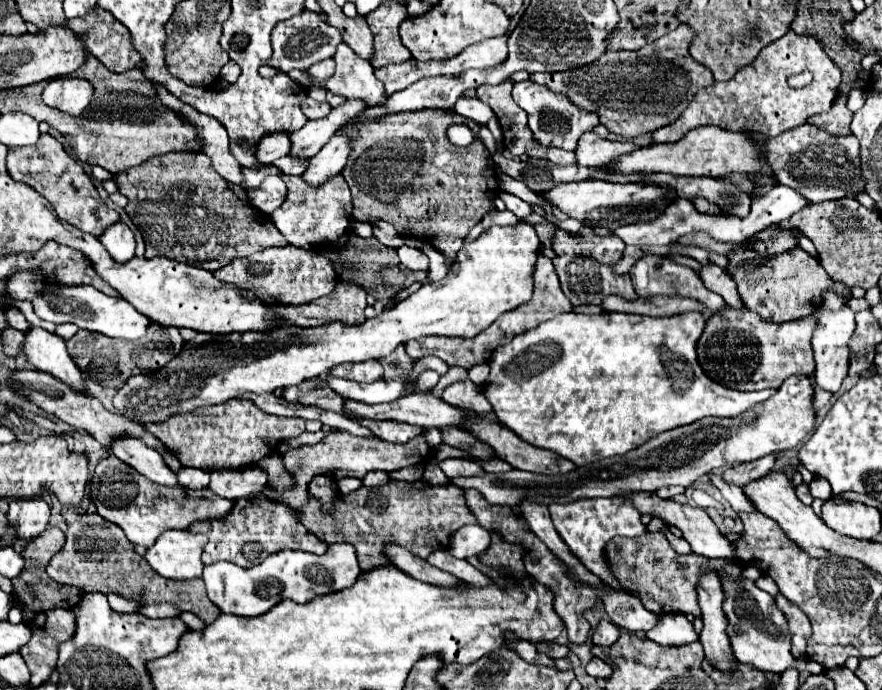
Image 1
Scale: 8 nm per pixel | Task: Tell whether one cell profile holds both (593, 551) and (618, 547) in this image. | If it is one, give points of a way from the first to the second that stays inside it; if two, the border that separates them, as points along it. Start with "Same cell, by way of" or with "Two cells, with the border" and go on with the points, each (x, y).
Two cells, with the border (622, 589), (619, 581), (608, 569), (604, 555), (606, 543), (609, 543), (609, 540), (617, 536), (642, 536), (646, 531)

